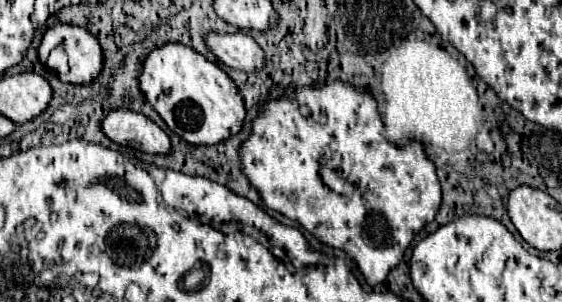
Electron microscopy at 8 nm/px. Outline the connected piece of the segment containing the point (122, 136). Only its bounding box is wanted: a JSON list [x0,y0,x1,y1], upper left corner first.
[102,111,172,155]

